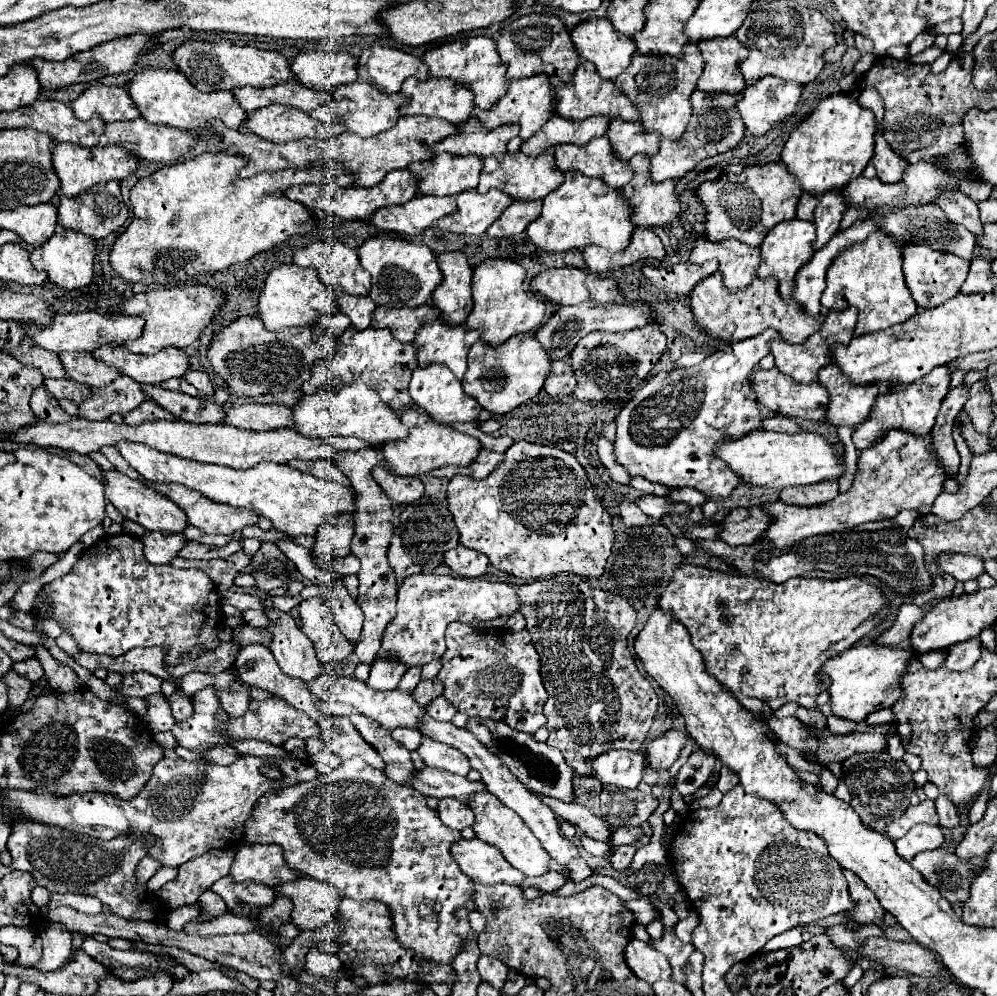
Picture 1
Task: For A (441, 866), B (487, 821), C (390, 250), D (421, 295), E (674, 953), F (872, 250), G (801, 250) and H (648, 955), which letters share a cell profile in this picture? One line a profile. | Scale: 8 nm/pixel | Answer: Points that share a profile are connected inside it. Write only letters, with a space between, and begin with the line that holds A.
A
B
C D
E
F
G
H

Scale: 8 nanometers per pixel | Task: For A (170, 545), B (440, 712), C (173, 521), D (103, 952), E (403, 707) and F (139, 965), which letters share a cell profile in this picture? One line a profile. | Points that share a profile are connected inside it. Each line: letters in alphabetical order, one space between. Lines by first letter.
A
B
C
D F
E

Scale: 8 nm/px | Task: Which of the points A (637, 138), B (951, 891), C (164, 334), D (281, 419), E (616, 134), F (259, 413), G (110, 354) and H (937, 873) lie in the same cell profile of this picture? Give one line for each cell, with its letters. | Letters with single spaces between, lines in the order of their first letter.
A E
B H
C
D F
G

